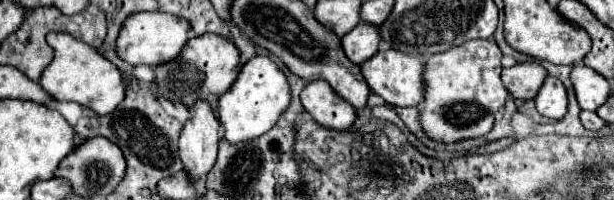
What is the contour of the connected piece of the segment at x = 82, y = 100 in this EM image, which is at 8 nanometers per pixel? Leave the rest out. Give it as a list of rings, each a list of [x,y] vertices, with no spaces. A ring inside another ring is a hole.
[[[50,33],[48,45],[54,49],[52,63],[44,69],[40,85],[56,99],[56,101],[76,101],[80,105],[86,105],[94,109],[100,115],[112,113],[120,101],[124,101],[126,85],[120,69],[112,65],[102,53],[92,49],[90,45],[84,45],[82,41],[76,41],[72,35],[66,33]]]

